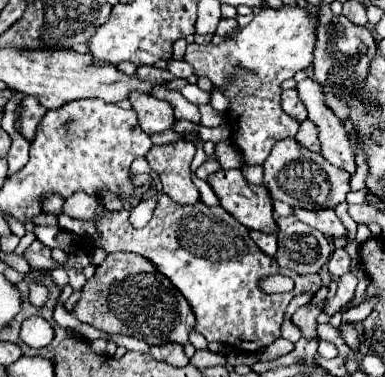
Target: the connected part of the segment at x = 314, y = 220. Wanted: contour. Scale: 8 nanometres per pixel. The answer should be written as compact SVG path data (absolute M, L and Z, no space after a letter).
M324 208L324 210L292 210L292 214L302 220L304 224L320 230L326 236L342 236L346 234L346 228L342 226L342 222L336 218L332 208Z

